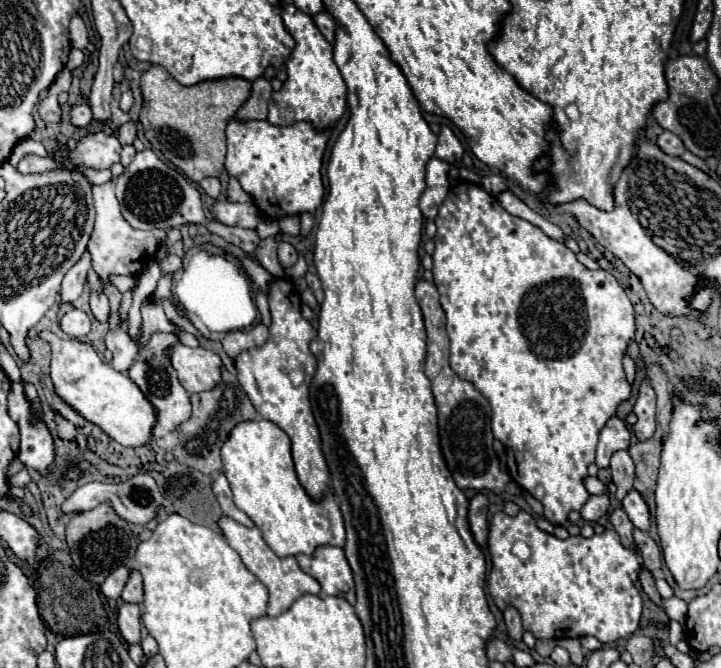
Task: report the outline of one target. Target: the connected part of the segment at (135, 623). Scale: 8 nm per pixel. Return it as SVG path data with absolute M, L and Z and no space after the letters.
M122 603L118 609L118 627L130 645L140 643L140 607L134 603Z

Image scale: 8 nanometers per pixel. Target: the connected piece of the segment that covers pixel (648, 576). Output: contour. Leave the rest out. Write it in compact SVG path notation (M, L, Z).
M642 569L642 573L640 573L640 583L642 583L642 587L644 587L644 591L648 593L648 597L656 603L656 605L660 605L660 595L658 595L658 591L656 591L656 585L654 585L654 577L652 577L652 573L648 571L648 569Z

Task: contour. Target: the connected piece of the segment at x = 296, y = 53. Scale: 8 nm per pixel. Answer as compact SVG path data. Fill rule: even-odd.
M294 5L282 9L282 19L286 31L296 41L288 61L286 61L286 81L280 91L272 93L268 123L272 125L294 125L296 121L308 121L316 131L324 131L336 125L336 121L346 111L346 85L332 59L332 45L322 37L312 17L302 13Z

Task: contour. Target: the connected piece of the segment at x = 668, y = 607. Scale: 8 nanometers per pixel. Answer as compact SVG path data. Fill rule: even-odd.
M678 597L664 599L664 613L670 617L670 621L678 621L682 625L686 619L686 609L688 609L686 603Z

